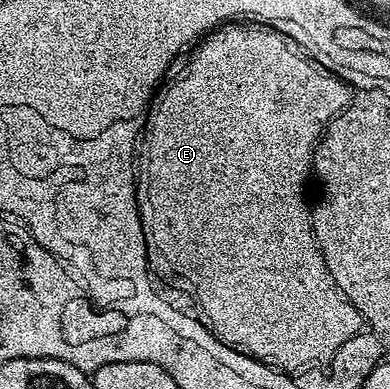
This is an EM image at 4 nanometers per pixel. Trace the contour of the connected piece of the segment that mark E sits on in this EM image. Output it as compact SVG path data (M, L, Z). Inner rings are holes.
M255 20L228 21L210 31L178 65L167 71L152 97L151 105L147 107L147 121L141 135L141 153L137 158L135 199L139 205L145 244L149 247L149 264L155 269L156 275L160 279L172 278L177 285L195 293L195 298L203 309L202 317L217 340L221 340L221 344L229 344L229 348L237 348L240 352L253 356L261 364L275 361L278 367L295 373L296 367L305 360L309 362L319 357L333 357L339 344L345 344L347 335L355 337L358 334L359 318L342 301L339 292L330 286L327 271L324 270L319 254L316 254L311 238L311 233L315 231L311 223L312 207L309 202L307 206L307 194L303 191L307 186L307 177L310 179L313 174L315 147L327 125L351 103L353 90L338 78L340 75L330 65L324 64L318 57L310 58L299 47L298 37L290 38L279 30L282 29L271 24L260 24Z

